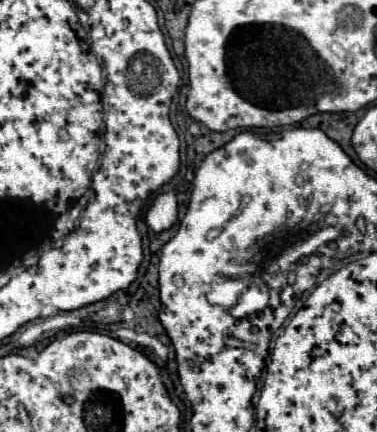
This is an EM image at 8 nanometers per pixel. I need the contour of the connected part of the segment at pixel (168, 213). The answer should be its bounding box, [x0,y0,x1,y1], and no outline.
[146,192,178,232]

